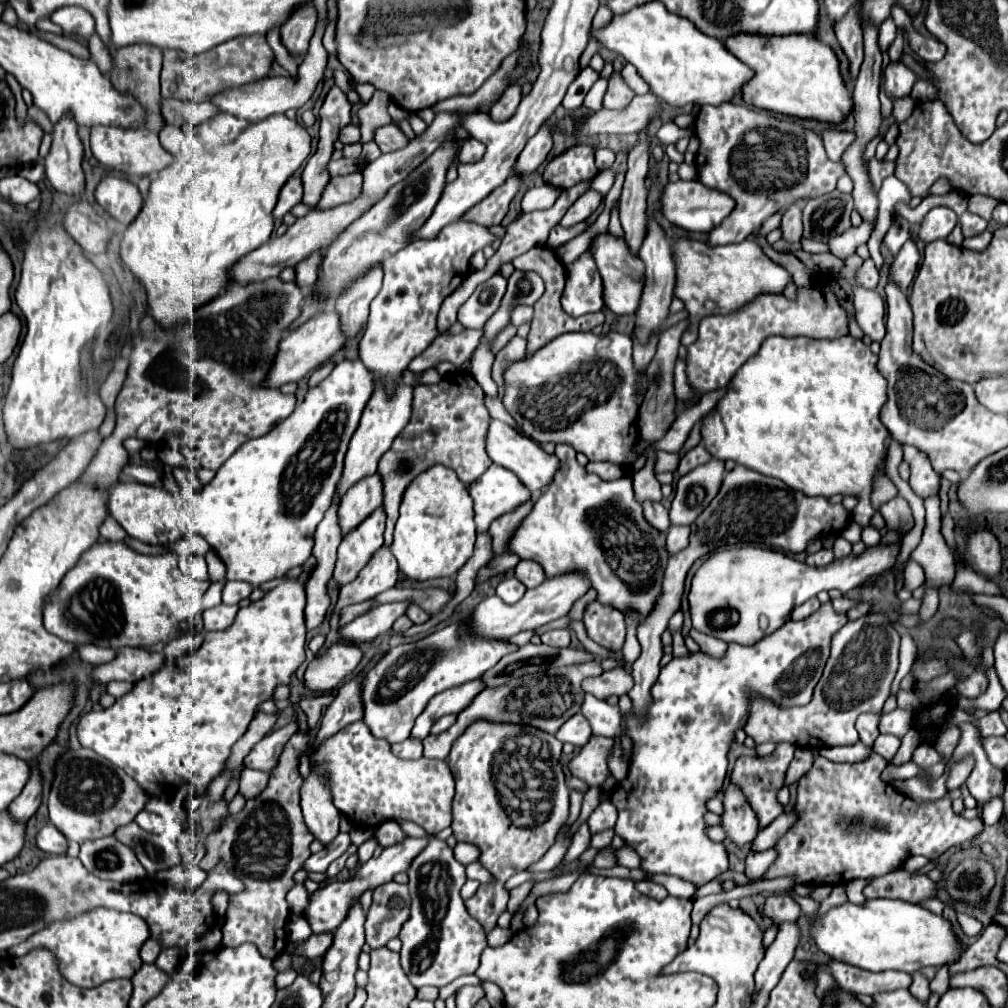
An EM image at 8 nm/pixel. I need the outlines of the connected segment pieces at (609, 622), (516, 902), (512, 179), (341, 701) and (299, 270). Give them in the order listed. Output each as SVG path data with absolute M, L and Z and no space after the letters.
M592 602L584 612L584 624L586 624L588 636L596 640L596 644L612 652L620 652L624 644L624 634L626 634L624 614L620 610L608 608L606 604L600 604L600 602Z
M528 880L528 882L520 884L518 888L514 888L514 890L510 892L510 900L508 900L508 912L510 912L510 914L514 914L516 908L524 902L524 898L530 894L532 886L534 886L534 880Z
M512 172L500 188L496 188L488 198L484 198L480 204L476 204L476 208L472 208L468 214L464 214L462 220L476 222L480 226L500 224L508 212L508 204L512 202L516 192L520 190L520 184L522 184L522 176Z
M352 678L340 686L338 694L334 696L326 714L322 716L320 730L312 742L312 750L318 748L326 738L334 736L338 730L342 730L344 726L356 720L362 720L362 714L364 712L362 712L362 702L360 702L360 682Z
M316 252L316 254L312 254L308 260L304 260L304 262L300 262L300 264L296 266L296 282L298 282L302 288L308 288L308 286L312 286L312 284L316 282L320 256L322 256L322 252Z

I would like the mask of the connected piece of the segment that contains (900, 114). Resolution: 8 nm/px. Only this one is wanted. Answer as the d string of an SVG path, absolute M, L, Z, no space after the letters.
M910 96L904 98L891 98L893 102L893 116L900 124L907 120L914 108L916 107L916 101Z

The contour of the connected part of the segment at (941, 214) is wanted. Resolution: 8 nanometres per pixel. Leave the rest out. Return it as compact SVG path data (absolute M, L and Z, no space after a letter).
M938 206L938 208L932 208L926 216L924 216L924 222L920 226L920 232L918 232L918 238L922 242L934 242L934 240L940 240L940 238L946 238L954 226L958 222L958 216L954 214L954 210L950 208L944 208L944 206Z

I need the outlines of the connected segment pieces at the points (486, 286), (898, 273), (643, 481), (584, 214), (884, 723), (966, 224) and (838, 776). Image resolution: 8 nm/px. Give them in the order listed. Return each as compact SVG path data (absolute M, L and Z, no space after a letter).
M500 274L480 284L474 294L458 308L458 322L464 328L484 328L488 318L498 310L506 286L507 279Z
M908 240L902 250L898 252L896 260L894 260L894 266L890 270L890 276L892 280L904 290L908 292L908 286L916 274L916 268L920 264L920 252L918 252L918 246L914 240Z
M648 448L648 450L644 450L644 454L648 456L646 466L632 476L634 496L636 496L638 504L642 504L644 500L660 502L662 492L660 492L660 482L654 478L654 452L652 452L652 448Z
M588 190L586 194L582 194L582 196L568 208L568 212L566 212L564 218L560 220L560 224L562 224L562 226L574 226L574 224L586 220L588 216L592 216L592 214L598 210L600 202L602 202L602 194L596 192L596 190Z
M896 708L880 718L878 730L880 734L896 734L898 738L902 738L910 730L910 720L912 720L912 714L908 710Z
M964 212L960 216L960 226L962 226L964 238L968 238L968 236L976 236L976 234L984 232L986 230L986 220L976 216L976 214L972 214L972 212Z
M872 752L866 760L854 762L854 764L838 764L830 762L822 756L814 760L814 766L798 780L796 788L796 804L792 806L792 812L798 814L798 820L792 824L792 828L780 836L774 850L778 852L778 858L774 864L766 870L762 880L772 878L792 878L794 886L814 886L814 884L846 884L854 878L878 878L884 874L890 874L904 866L904 862L910 856L926 856L930 860L942 856L948 848L960 848L966 842L970 842L974 836L978 836L984 830L982 820L966 820L960 814L952 810L952 800L940 798L936 802L924 802L916 804L902 792L898 792L892 784L884 782L880 776L886 768L886 760Z

